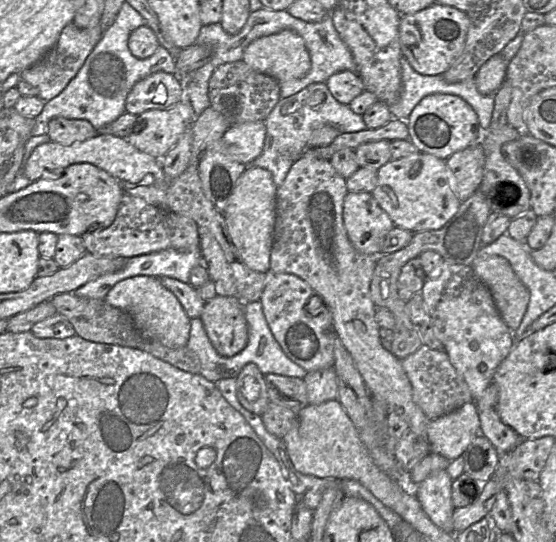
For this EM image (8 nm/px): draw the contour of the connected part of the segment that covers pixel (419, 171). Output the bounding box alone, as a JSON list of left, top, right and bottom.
[371,152,462,233]

